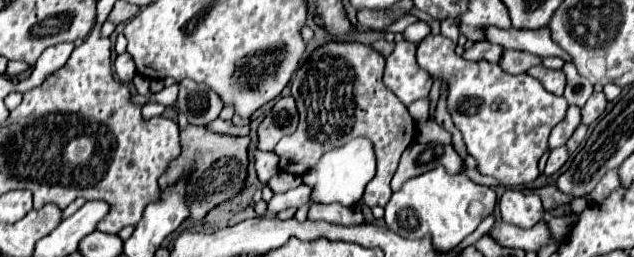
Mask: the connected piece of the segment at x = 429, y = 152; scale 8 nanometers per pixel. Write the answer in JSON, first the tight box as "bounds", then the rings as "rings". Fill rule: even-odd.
{"bounds":[390,143,464,191],"rings":[[[416,143],[408,147],[402,153],[400,165],[390,181],[392,191],[398,191],[408,179],[428,173],[442,165],[448,173],[458,175],[464,173],[464,159],[454,151],[452,145],[440,145],[440,143]]]}

